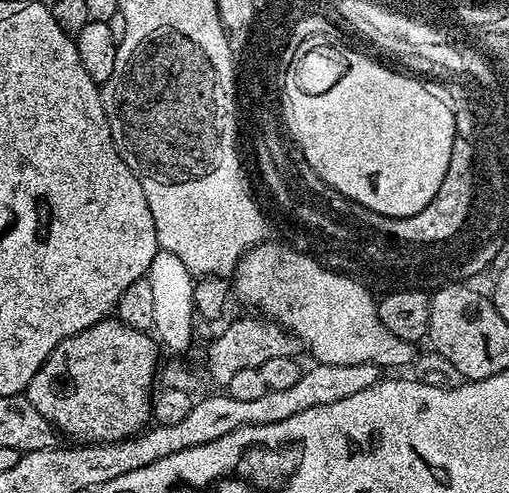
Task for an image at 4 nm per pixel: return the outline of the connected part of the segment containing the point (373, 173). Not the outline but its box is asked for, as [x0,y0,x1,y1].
[285,49,454,218]

